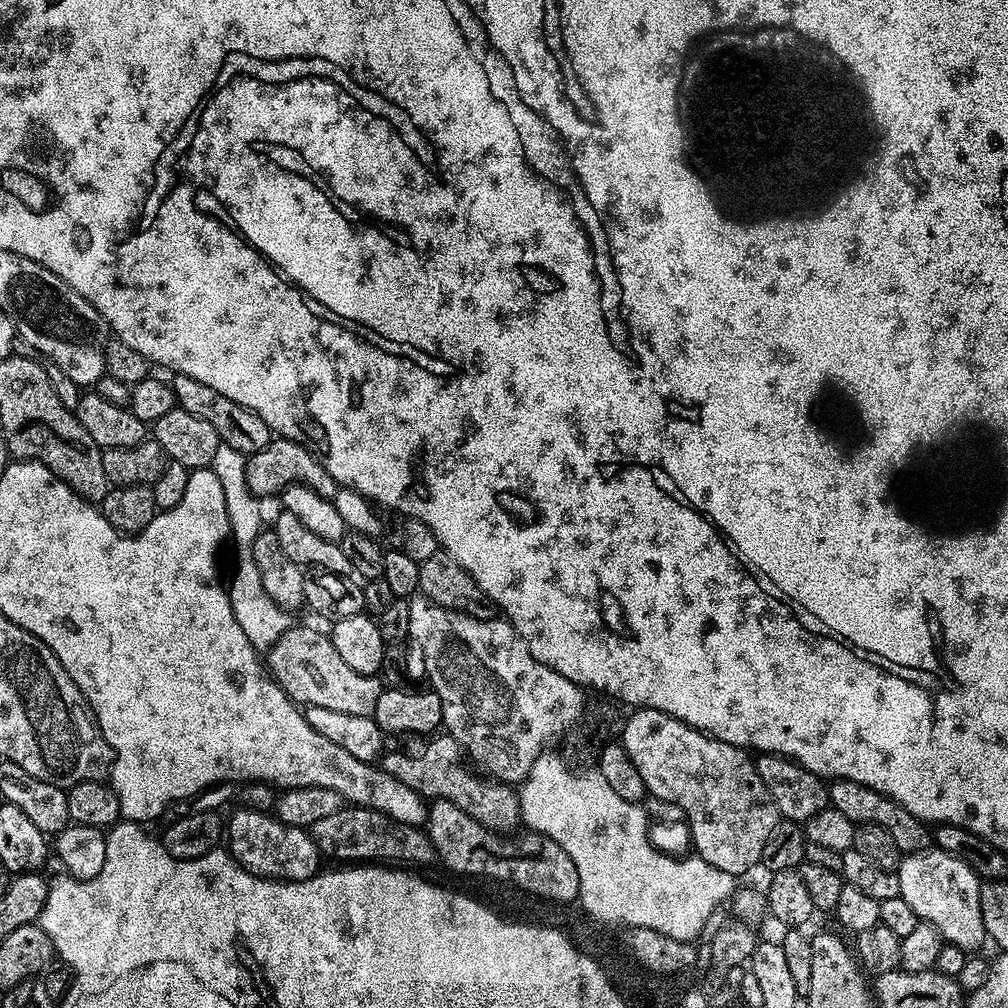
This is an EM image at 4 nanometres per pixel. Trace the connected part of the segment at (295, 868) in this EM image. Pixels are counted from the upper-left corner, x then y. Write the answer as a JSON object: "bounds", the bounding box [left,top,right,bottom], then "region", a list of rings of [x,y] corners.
{"bounds":[226,806,321,882],"region":[[[243,806],[237,809],[226,820],[226,848],[246,871],[266,880],[285,882],[309,880],[321,871],[320,851],[305,829],[286,826],[275,815],[266,812],[255,812]]]}

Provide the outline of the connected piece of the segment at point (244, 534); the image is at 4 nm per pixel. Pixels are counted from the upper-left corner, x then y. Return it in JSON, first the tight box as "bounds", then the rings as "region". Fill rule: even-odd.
{"bounds":[211,444,294,650],"region":[[[221,444],[218,446],[218,454],[214,454],[211,462],[214,474],[218,474],[218,482],[222,482],[222,491],[226,494],[226,514],[230,518],[231,543],[236,543],[236,548],[240,551],[240,561],[236,564],[236,573],[232,576],[232,585],[227,585],[226,591],[234,618],[238,618],[238,626],[242,626],[242,634],[250,638],[250,642],[258,650],[272,648],[282,634],[286,634],[288,629],[293,627],[294,620],[291,620],[289,613],[285,609],[278,607],[274,598],[262,590],[262,578],[258,574],[258,566],[254,566],[252,557],[252,543],[254,538],[262,531],[260,524],[260,504],[261,501],[252,492],[246,478],[248,461],[245,453],[234,450],[230,446]]]}

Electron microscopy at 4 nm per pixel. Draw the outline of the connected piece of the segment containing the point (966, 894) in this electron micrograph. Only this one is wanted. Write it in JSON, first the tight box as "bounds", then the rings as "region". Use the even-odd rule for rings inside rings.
{"bounds":[896,850,986,950],"region":[[[939,850],[910,852],[901,859],[896,877],[900,883],[900,897],[906,902],[910,902],[914,914],[918,914],[923,923],[936,927],[947,943],[965,950],[979,949],[976,947],[982,942],[985,943],[986,933],[982,922],[982,906],[980,905],[982,881],[969,864],[954,858],[949,852]]]}

